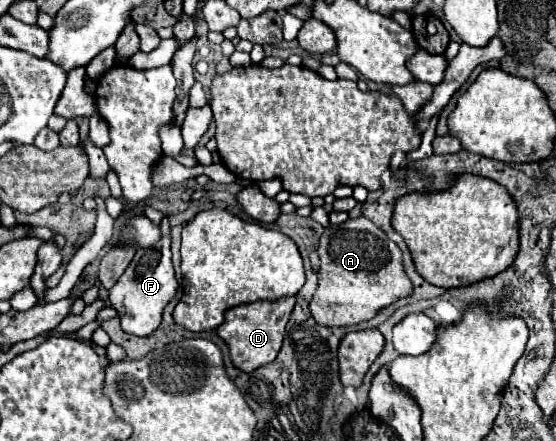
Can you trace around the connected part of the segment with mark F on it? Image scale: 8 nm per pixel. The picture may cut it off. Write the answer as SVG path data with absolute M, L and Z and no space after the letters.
M167 236L167 238L161 238L161 250L155 250L155 248L143 248L143 250L139 250L137 258L133 258L133 262L121 274L121 278L117 280L117 284L109 290L109 302L119 312L121 328L127 334L141 336L141 338L151 336L159 328L159 324L161 324L163 308L177 294L179 282L177 282L175 272L173 272L169 244L171 244L171 240Z

